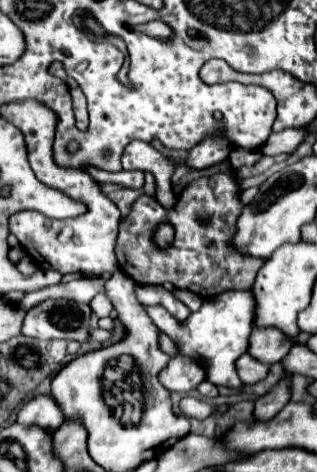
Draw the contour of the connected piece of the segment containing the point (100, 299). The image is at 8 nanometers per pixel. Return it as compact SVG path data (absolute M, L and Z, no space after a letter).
M98 293L98 295L92 299L90 307L92 307L92 311L94 311L98 317L108 317L110 311L114 309L114 305L112 305L112 301L106 297L106 293Z

